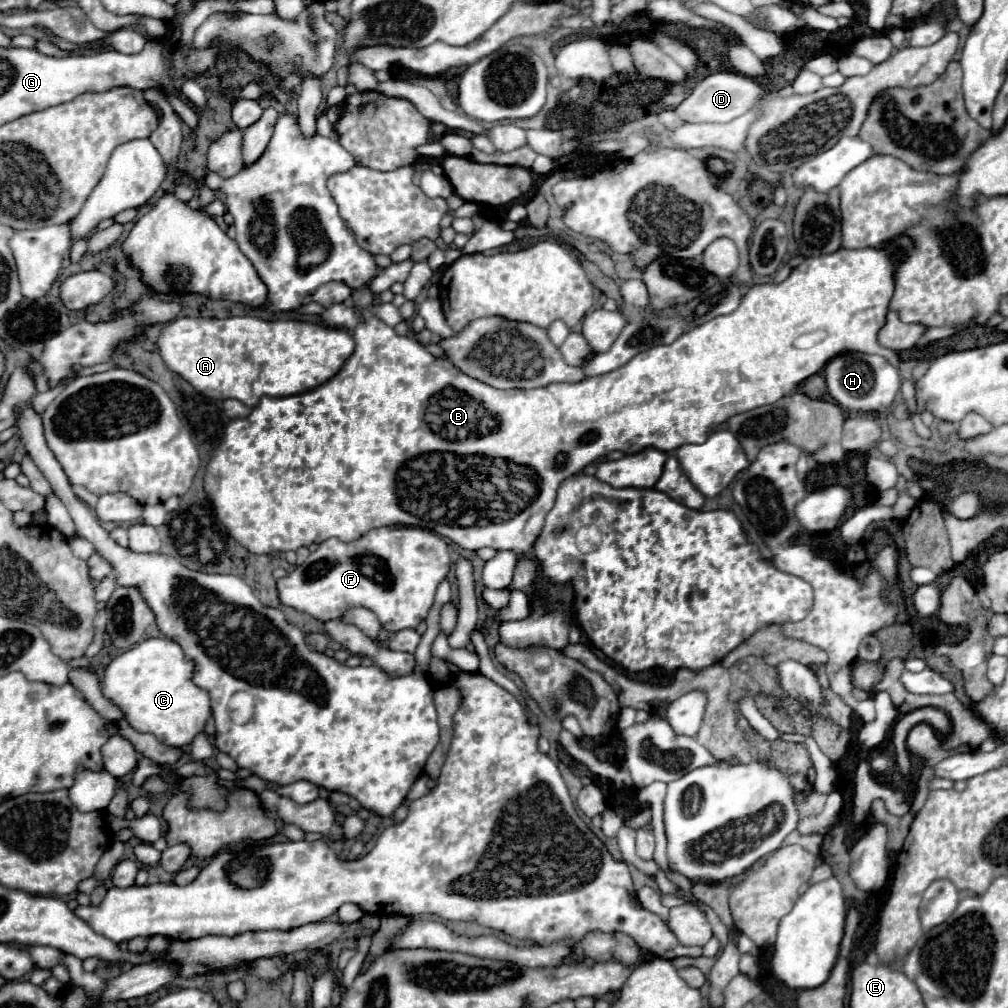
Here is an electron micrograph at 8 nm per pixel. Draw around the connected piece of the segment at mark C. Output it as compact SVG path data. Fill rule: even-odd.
M147 638L117 656L105 670L103 694L121 710L139 732L153 734L167 746L187 746L205 730L211 716L209 694L193 682L195 662L187 660L181 646L169 638Z

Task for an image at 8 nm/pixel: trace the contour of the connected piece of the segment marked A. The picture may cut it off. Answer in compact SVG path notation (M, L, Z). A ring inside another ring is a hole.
M181 316L167 322L157 338L157 350L169 370L183 376L197 392L207 398L241 400L253 408L261 396L293 396L327 382L341 370L345 360L353 354L353 338L343 328L321 326L305 320L263 320L257 316L229 316L229 318L191 318Z

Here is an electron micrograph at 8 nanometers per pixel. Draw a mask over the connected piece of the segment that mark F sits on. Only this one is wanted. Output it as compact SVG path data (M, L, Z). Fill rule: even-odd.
M411 526L375 528L353 542L341 542L339 538L329 538L321 542L319 548L311 552L301 566L297 566L293 572L277 580L277 592L281 604L291 606L295 610L303 610L315 616L317 620L333 620L339 618L349 608L363 606L377 614L379 622L387 632L399 632L405 628L417 628L417 624L425 620L433 604L437 586L441 584L441 580L447 578L449 568L451 560L447 544L433 532Z

